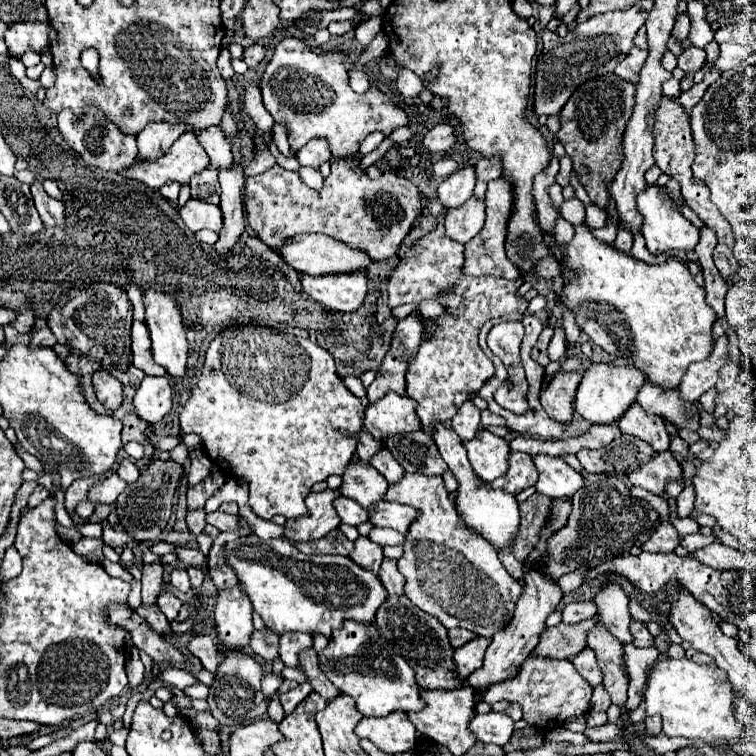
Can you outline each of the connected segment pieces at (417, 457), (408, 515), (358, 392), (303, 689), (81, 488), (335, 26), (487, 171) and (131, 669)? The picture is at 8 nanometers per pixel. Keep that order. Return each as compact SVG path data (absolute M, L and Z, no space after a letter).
M425 430L409 434L391 434L385 438L385 448L393 454L393 458L403 466L405 472L441 476L447 470L445 460L435 448L433 436Z
M379 502L379 504L373 504L369 510L369 522L373 526L387 526L387 528L393 528L401 534L407 532L411 520L415 520L415 508L411 506L403 506L403 504L397 504L397 502Z
M345 376L343 382L345 382L345 386L347 386L357 398L365 398L365 388L363 388L363 384L361 384L359 378L355 378L355 376Z
M299 684L295 690L289 690L289 692L281 694L279 700L281 700L281 704L283 704L285 714L291 714L291 712L295 710L295 706L297 706L299 702L303 702L303 700L309 696L311 690L313 690L313 688L311 688L309 684Z
M95 476L79 478L75 480L75 484L71 484L67 488L67 492L65 492L65 508L67 508L69 514L75 510L77 502L87 500L87 490L96 482Z
M347 20L347 22L331 22L327 30L331 32L331 36L343 36L345 32L355 30L357 26L359 26L359 22L355 22L355 20Z
M491 156L491 158L481 158L477 164L477 178L479 180L497 180L501 174L503 174L503 162L501 162L501 156Z
M135 646L129 650L125 670L129 679L128 686L131 689L139 688L143 683L145 668L140 659L140 650Z

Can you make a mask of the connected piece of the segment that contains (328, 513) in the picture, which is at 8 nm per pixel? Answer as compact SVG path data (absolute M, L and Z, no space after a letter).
M323 490L319 494L309 494L305 500L307 514L299 516L295 520L285 522L283 538L289 542L309 542L309 540L319 540L331 530L337 528L341 522L339 516L335 516L335 508L331 508L331 500L335 496L341 496L337 490Z

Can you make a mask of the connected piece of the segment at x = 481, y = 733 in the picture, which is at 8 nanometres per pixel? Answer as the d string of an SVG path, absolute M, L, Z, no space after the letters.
M499 712L477 714L469 722L469 730L481 742L491 742L491 744L503 746L505 742L509 742L509 738L513 734L513 720L507 714L499 714Z

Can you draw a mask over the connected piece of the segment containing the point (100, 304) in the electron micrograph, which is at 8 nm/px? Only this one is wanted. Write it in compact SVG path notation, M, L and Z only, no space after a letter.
M91 282L85 284L85 288L71 290L67 296L61 296L61 300L51 308L47 316L47 326L57 336L57 342L67 344L71 352L79 352L93 362L97 362L103 370L107 370L111 376L115 376L123 384L123 402L117 410L111 410L109 414L119 418L123 424L121 439L123 444L127 442L139 442L145 448L145 456L141 460L135 460L135 464L143 470L151 464L153 458L153 446L143 434L143 430L149 426L141 418L135 416L131 402L133 396L145 378L141 370L135 370L131 362L131 322L133 322L133 304L129 302L129 296L123 288L113 286L109 282Z

